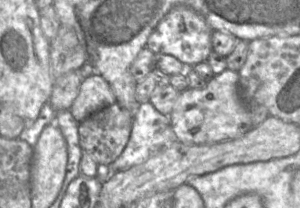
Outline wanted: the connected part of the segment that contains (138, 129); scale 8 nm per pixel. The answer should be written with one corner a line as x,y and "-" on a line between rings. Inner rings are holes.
150,102
139,105
132,118
129,141
120,156
108,167
101,168
100,179
142,164
163,146
177,140
169,116
158,112

